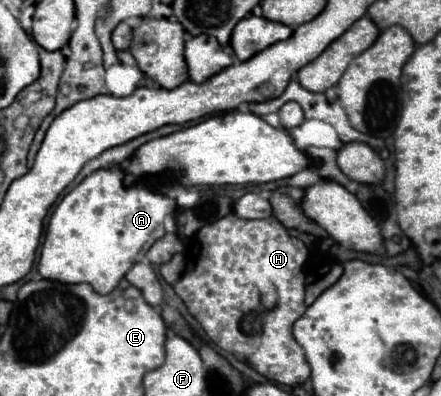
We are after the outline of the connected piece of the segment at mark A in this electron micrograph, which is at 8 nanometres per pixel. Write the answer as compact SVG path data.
M116 166L114 170L98 170L90 174L82 184L78 184L72 192L68 192L59 201L54 214L50 216L46 238L40 252L38 272L46 280L62 282L62 284L90 284L98 294L110 294L124 274L134 266L138 260L144 260L148 248L162 238L164 232L164 218L174 214L176 202L160 192L156 192L156 180L144 180L130 188L122 186L122 168Z

